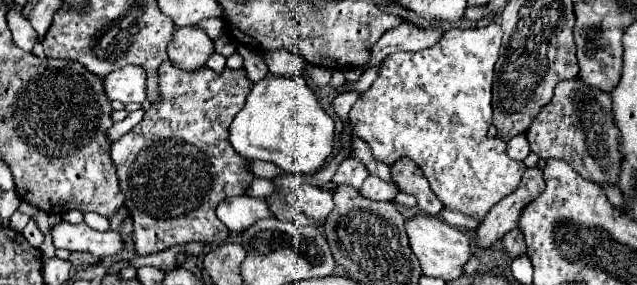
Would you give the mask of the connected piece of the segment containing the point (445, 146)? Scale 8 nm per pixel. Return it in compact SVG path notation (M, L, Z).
M495 22L485 28L451 28L439 38L437 44L425 50L395 52L381 62L377 80L365 94L361 94L361 98L349 112L355 136L363 138L371 146L375 160L387 166L401 158L413 160L421 168L431 190L441 198L445 208L471 214L479 218L479 222L491 210L491 206L495 206L519 186L525 172L523 162L515 162L507 156L503 140L487 136L493 118L493 64L499 58L501 38L503 30Z

